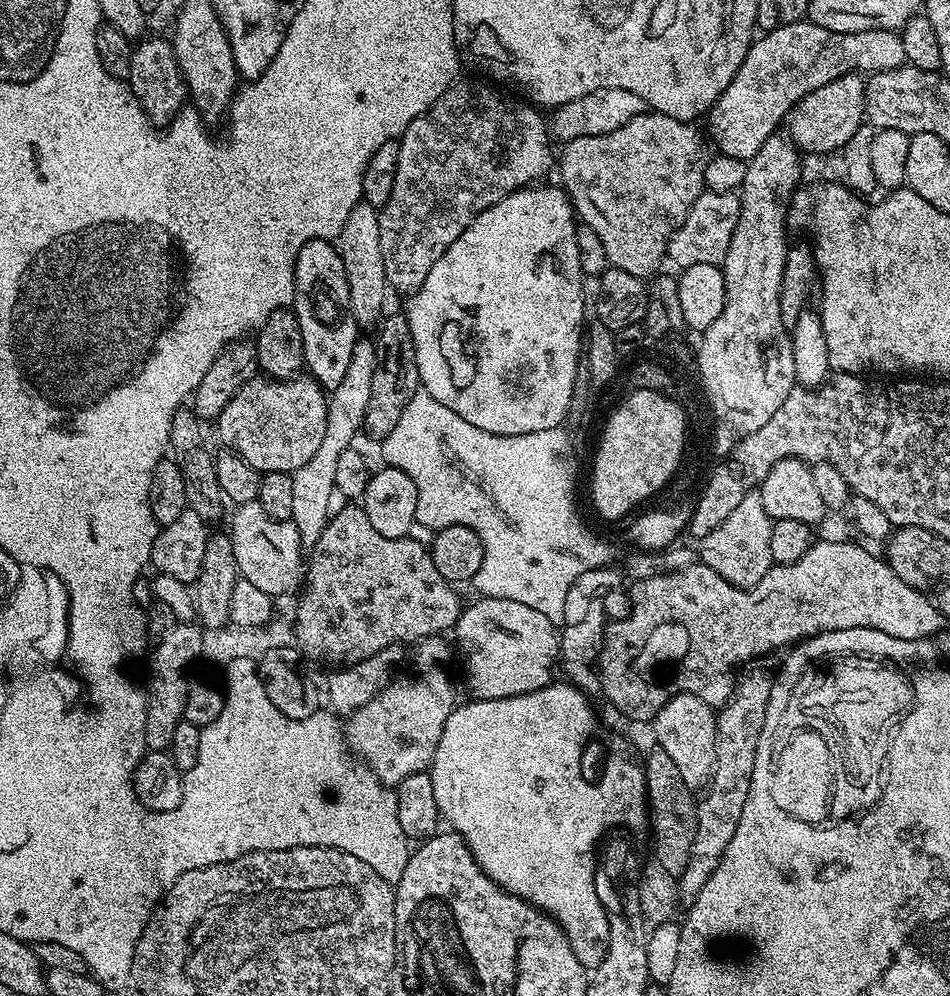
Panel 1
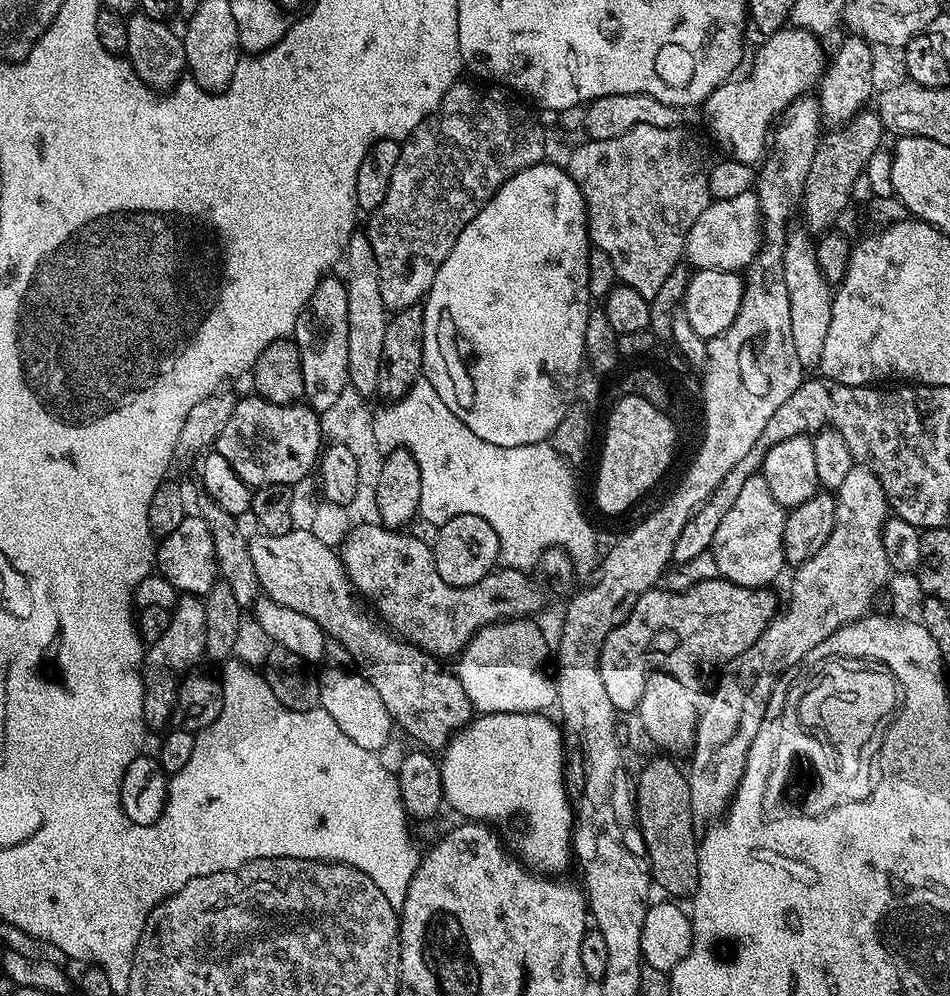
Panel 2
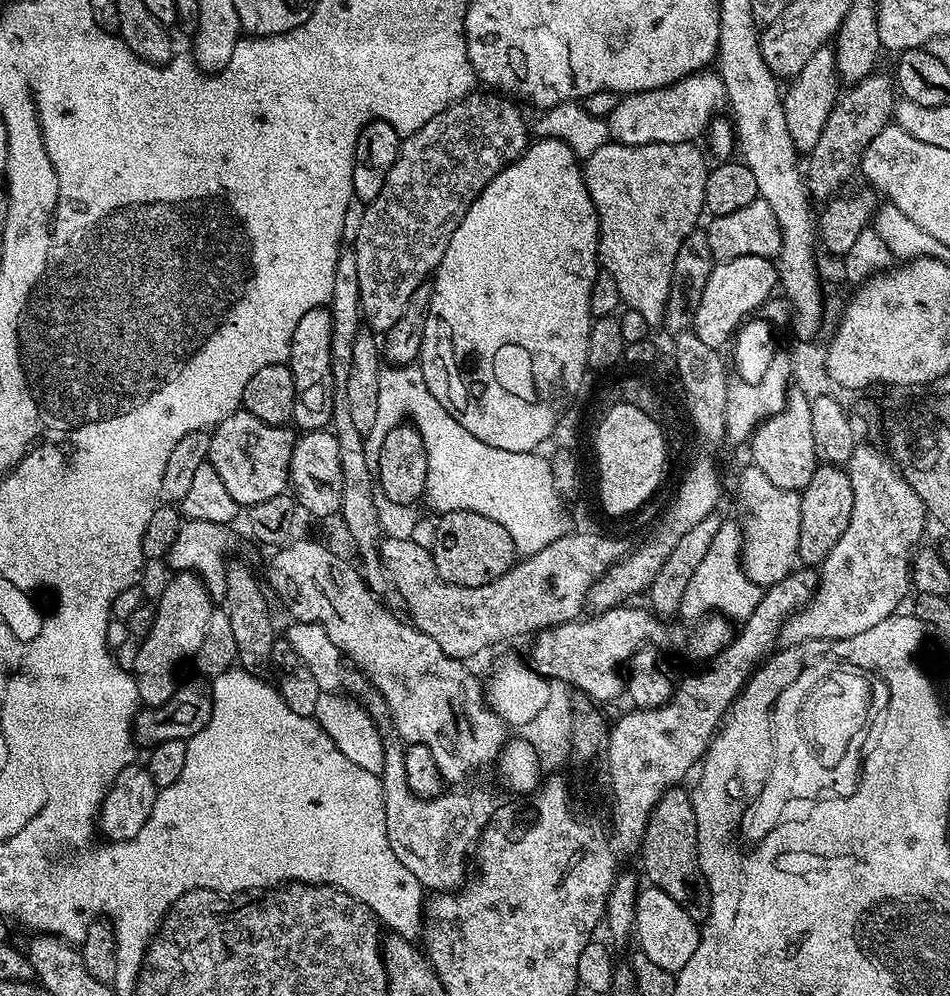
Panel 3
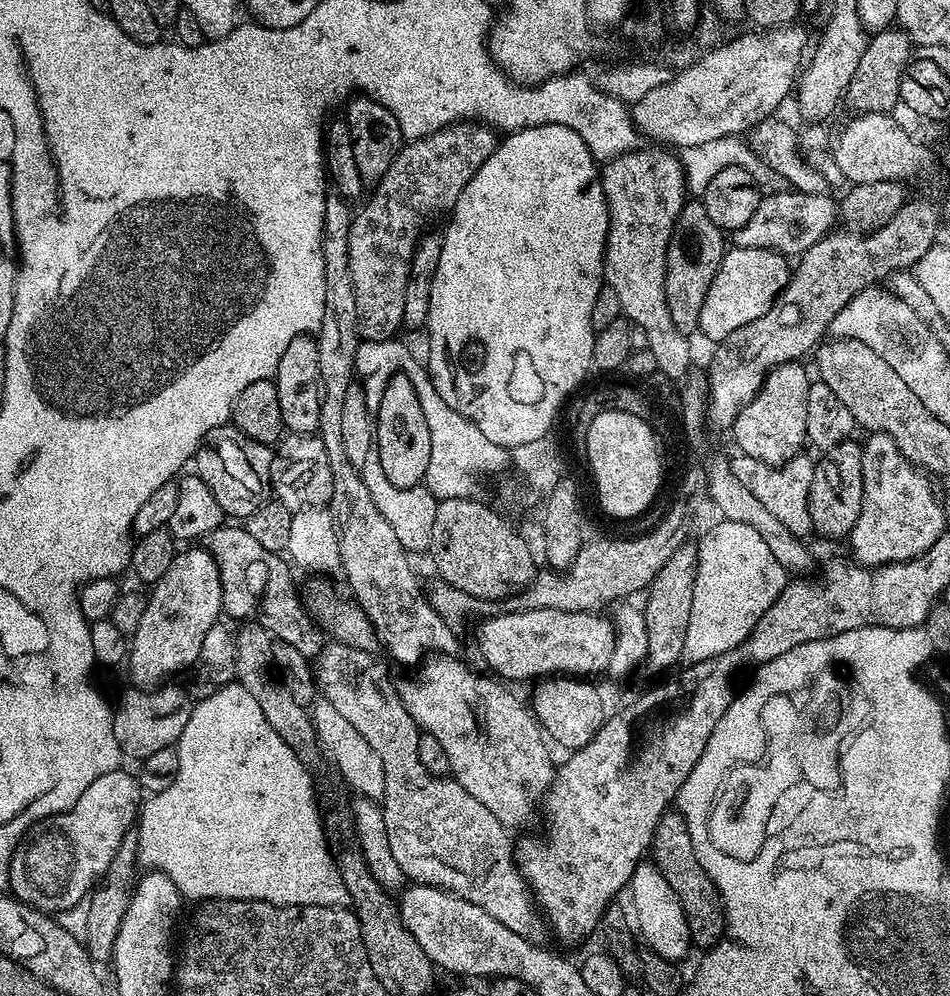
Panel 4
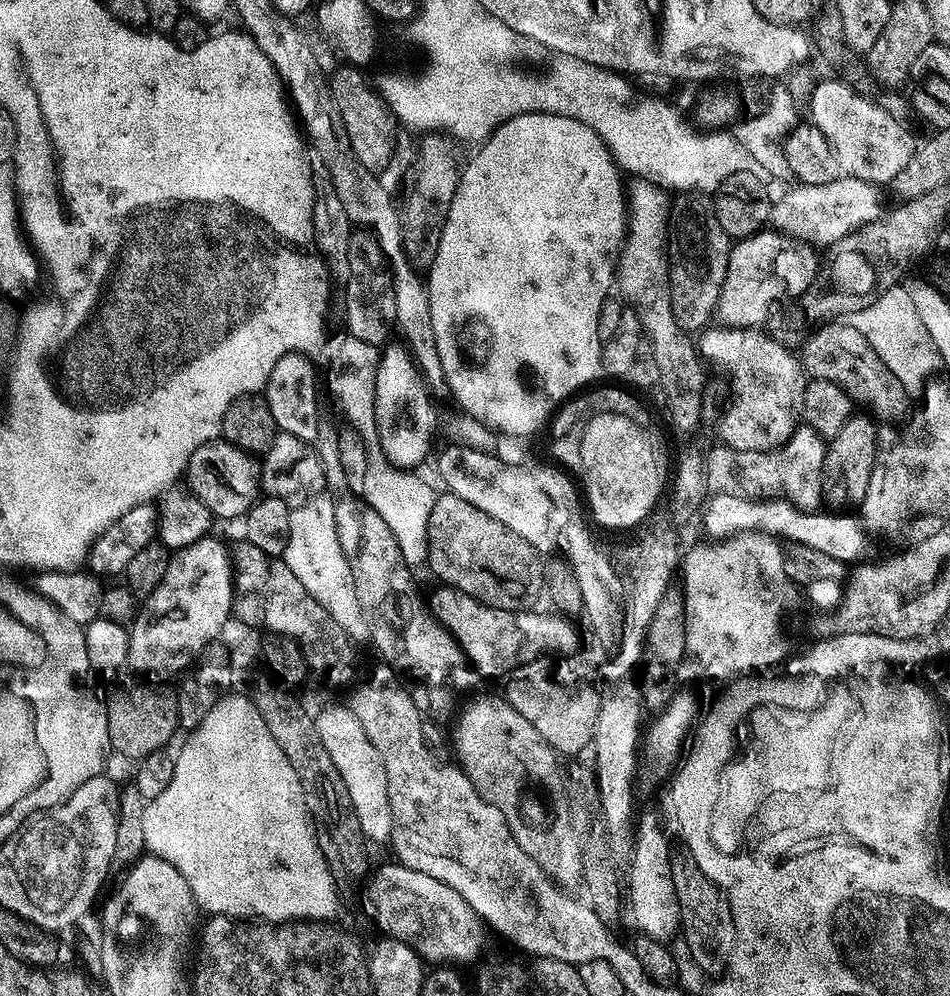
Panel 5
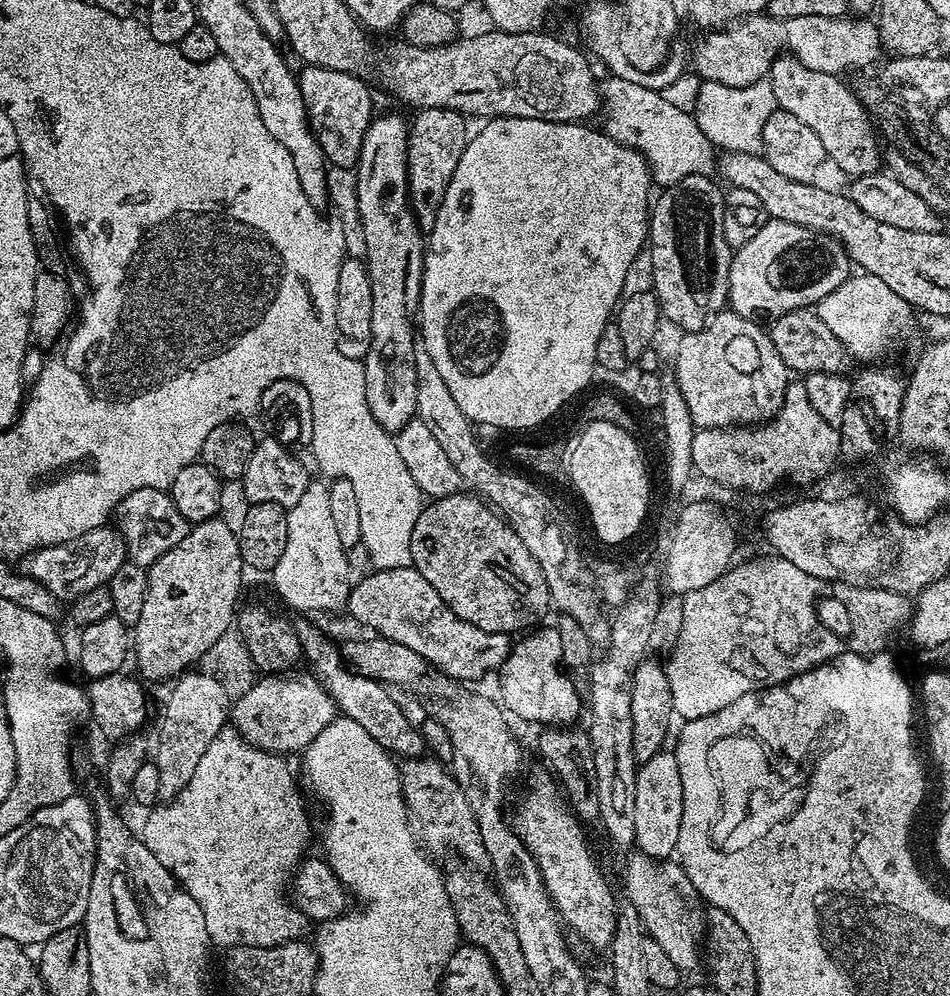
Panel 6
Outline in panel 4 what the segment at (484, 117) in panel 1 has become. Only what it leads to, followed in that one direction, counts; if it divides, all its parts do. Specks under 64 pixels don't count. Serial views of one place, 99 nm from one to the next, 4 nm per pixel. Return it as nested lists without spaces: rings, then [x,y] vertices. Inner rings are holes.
[[[457,122],[429,136],[408,140],[394,162],[390,162],[390,170],[386,170],[386,174],[375,185],[376,193],[369,198],[361,212],[357,211],[353,215],[348,239],[348,261],[354,282],[354,302],[358,306],[358,335],[361,341],[391,340],[399,333],[396,331],[401,331],[404,322],[404,287],[410,274],[412,255],[416,253],[416,244],[429,227],[428,220],[451,213],[466,182],[470,182],[482,162],[490,158],[497,143],[497,133],[489,125],[479,122]]]

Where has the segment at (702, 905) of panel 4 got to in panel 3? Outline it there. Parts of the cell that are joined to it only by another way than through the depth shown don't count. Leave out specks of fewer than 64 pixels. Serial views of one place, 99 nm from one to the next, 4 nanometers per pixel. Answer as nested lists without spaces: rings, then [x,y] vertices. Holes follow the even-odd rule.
[[[684,786],[666,789],[648,816],[638,859],[644,863],[644,872],[648,875],[647,883],[670,894],[670,898],[674,898],[674,902],[683,906],[690,918],[697,922],[707,921],[708,903],[712,900],[712,893],[708,890],[708,879],[702,874],[698,862],[698,848],[701,844],[689,789],[684,789]]]

